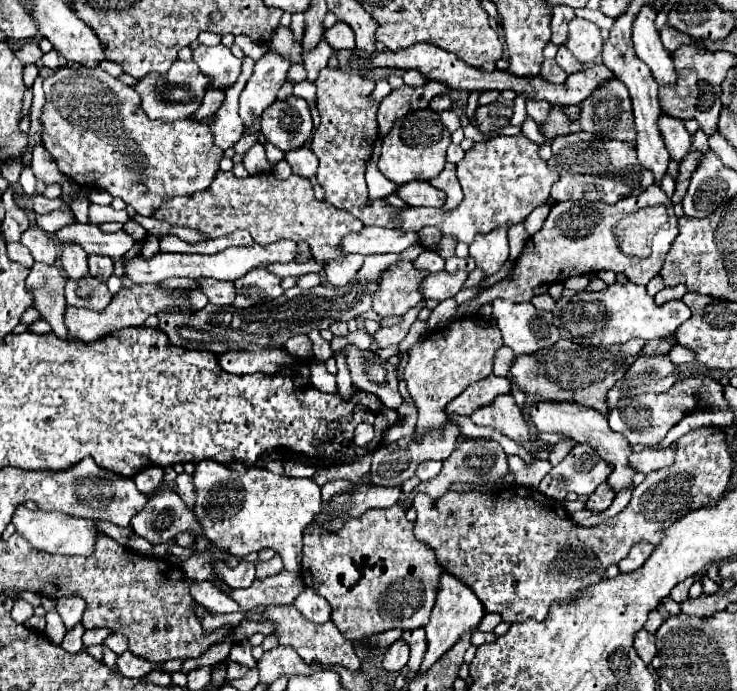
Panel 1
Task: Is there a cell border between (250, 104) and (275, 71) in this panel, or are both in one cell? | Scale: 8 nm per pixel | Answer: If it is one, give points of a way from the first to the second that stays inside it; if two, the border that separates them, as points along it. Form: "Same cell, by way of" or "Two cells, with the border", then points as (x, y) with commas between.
Same cell, by way of (271, 92)

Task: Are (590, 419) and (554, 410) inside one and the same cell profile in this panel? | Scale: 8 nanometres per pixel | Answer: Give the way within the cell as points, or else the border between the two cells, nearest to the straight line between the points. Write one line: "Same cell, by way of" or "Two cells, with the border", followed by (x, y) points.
Same cell, by way of (572, 418)

